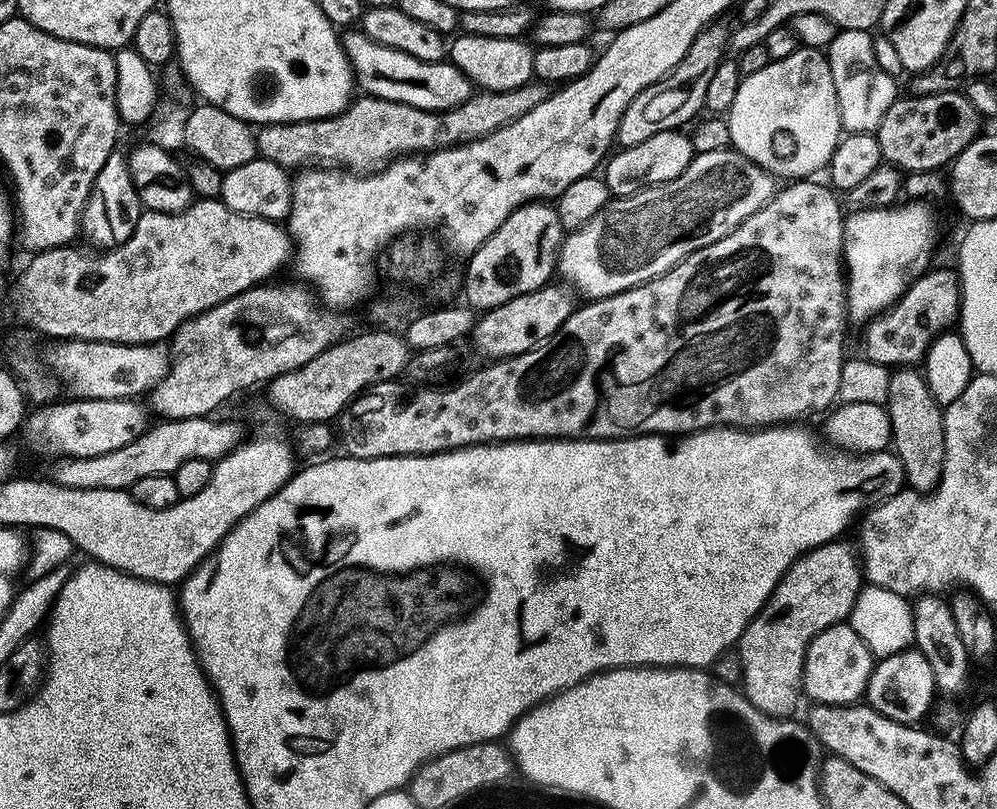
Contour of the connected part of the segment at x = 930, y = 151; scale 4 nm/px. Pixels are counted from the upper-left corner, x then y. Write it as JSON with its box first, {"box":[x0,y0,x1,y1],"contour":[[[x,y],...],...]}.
{"box":[874,91,981,173],"contour":[[[963,91],[943,92],[929,96],[905,95],[897,98],[882,114],[882,122],[874,133],[881,157],[905,173],[934,171],[951,165],[967,144],[981,135],[980,116],[964,97]]]}

